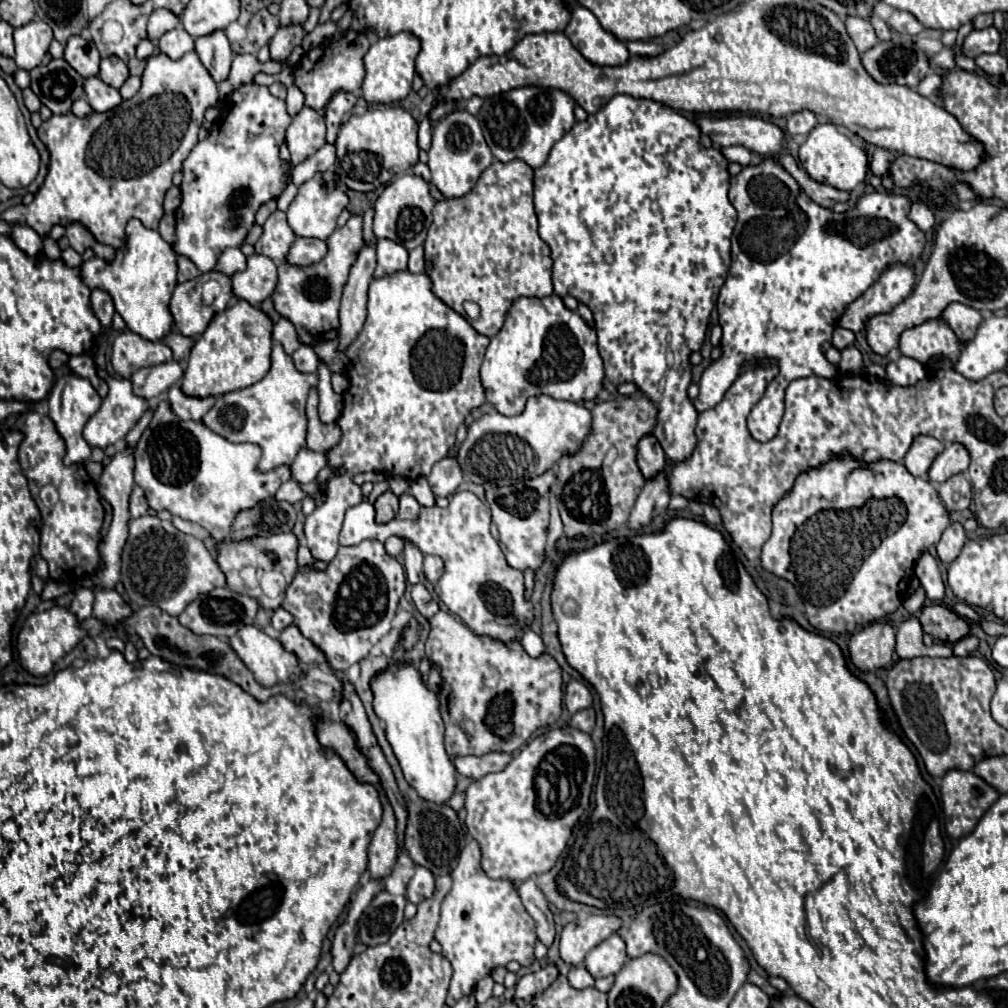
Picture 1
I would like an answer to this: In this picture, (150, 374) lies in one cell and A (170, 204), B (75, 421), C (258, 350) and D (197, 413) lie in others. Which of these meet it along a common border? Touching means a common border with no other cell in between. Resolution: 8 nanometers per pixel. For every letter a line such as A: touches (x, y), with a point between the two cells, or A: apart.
A: apart
B: apart
C: touches (183, 373)
D: touches (170, 387)

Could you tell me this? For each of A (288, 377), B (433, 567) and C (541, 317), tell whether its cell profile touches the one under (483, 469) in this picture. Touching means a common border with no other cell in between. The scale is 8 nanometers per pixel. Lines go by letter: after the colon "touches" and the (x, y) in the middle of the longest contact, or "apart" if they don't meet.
A: apart
B: apart
C: touches (534, 396)

